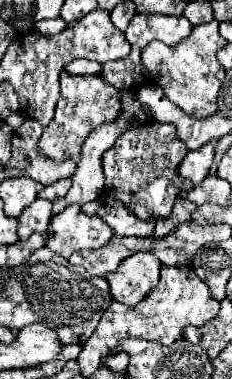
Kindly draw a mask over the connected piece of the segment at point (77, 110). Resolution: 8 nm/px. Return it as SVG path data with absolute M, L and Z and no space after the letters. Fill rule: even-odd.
M65 70L59 76L61 82L61 98L55 108L55 118L45 128L39 148L45 156L49 156L55 162L79 162L81 158L81 146L85 138L91 134L93 128L115 122L121 116L121 94L115 86L109 86L101 76L71 76Z

